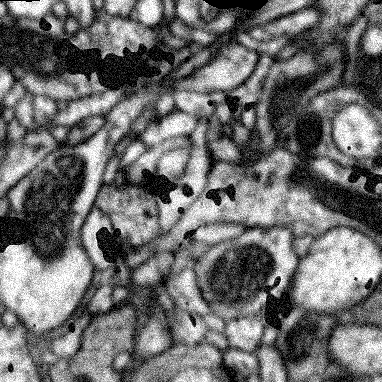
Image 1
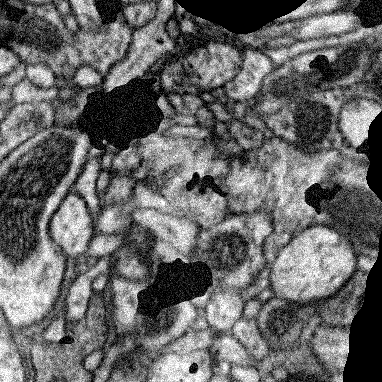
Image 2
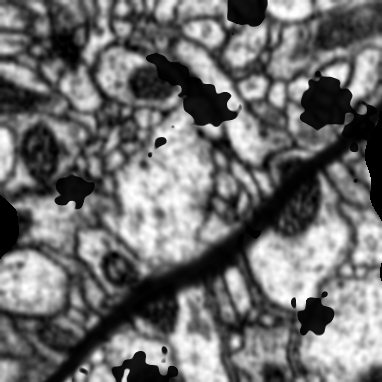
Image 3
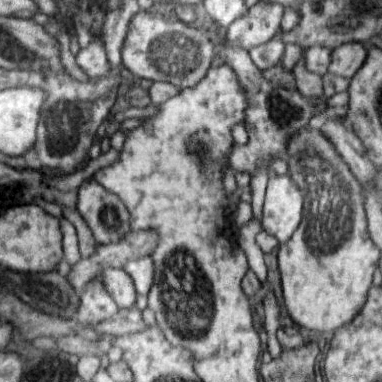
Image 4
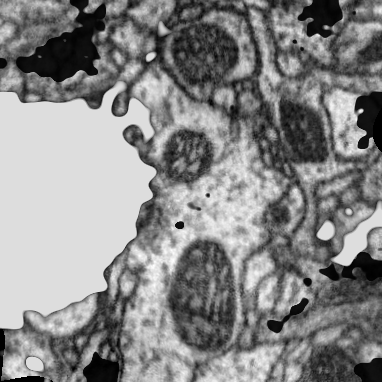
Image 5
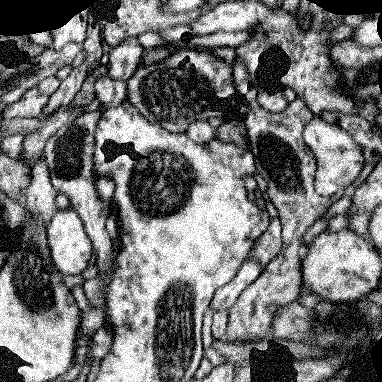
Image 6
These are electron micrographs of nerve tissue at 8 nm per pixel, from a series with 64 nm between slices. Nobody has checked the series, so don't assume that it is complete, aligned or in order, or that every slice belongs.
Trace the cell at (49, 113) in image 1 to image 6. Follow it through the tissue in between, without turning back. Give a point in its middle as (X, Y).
(48, 85)

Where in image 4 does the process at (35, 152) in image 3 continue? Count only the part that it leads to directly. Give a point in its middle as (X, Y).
(74, 110)

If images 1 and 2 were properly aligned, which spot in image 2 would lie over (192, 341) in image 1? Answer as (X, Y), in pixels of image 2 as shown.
(171, 328)

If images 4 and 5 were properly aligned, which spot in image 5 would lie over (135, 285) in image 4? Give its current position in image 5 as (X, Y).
(255, 291)

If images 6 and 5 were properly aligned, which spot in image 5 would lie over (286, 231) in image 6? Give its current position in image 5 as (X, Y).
(308, 197)

